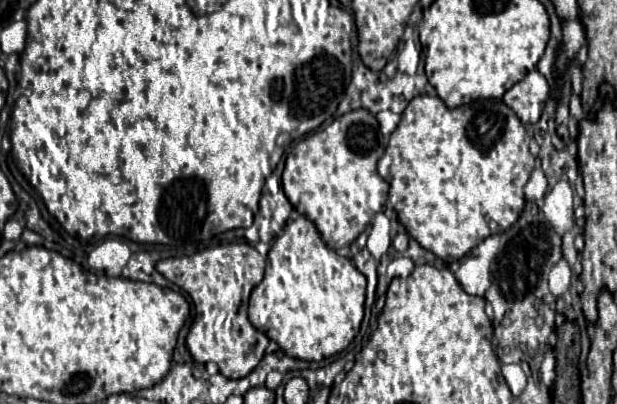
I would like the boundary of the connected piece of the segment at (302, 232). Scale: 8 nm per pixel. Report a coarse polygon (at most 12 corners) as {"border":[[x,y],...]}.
{"border":[[298,216],[270,246],[250,322],[288,356],[342,352],[366,278]]}

